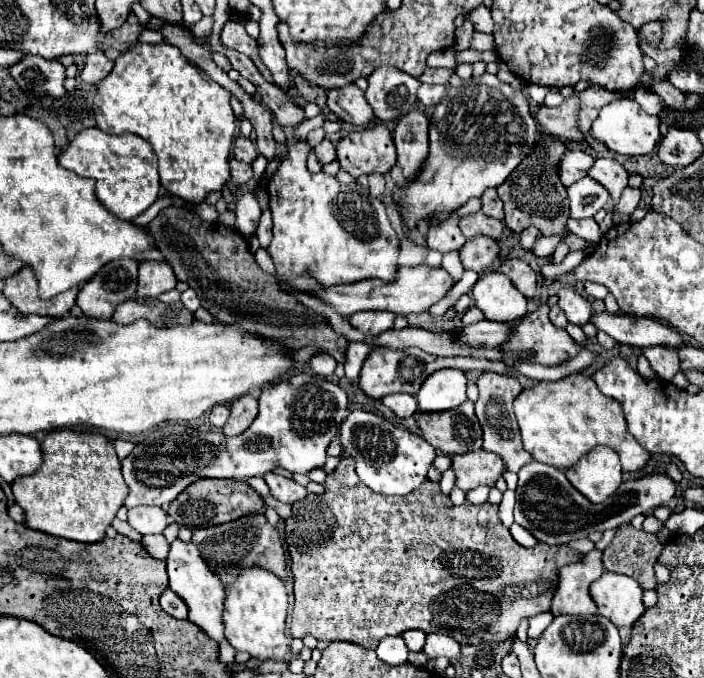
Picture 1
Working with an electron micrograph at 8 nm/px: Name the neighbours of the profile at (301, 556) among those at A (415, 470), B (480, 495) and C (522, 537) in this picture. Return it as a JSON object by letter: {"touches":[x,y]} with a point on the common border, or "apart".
{"A":{"touches":[372,489]},"B":{"touches":[476,504]},"C":{"touches":[517,541]}}

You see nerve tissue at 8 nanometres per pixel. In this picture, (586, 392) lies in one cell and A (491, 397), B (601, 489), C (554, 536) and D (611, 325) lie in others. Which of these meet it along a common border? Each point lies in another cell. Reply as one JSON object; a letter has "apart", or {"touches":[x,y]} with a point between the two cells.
{"A":{"touches":[519,428]},"B":{"touches":[594,448]},"C":{"touches":[549,464]},"D":"apart"}

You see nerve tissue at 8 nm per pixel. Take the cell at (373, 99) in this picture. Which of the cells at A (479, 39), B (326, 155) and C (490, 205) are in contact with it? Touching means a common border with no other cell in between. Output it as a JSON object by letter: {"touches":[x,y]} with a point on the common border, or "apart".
{"A":"apart","B":"apart","C":"apart"}

